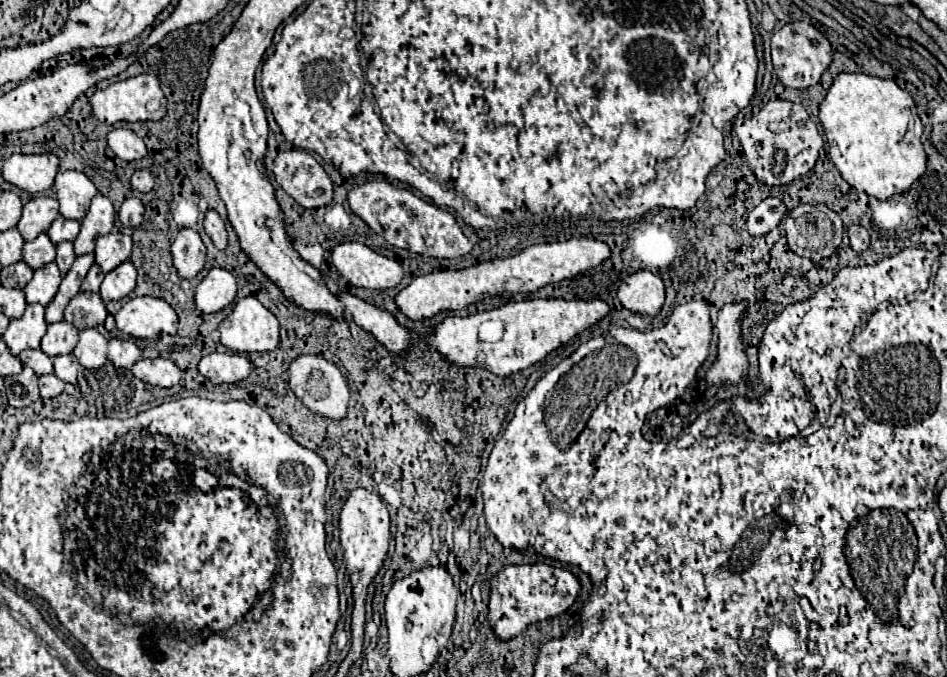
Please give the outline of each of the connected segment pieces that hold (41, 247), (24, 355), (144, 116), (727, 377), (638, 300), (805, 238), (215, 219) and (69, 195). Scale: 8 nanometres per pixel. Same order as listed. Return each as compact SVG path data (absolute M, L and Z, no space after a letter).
M43 234L43 236L37 236L33 242L25 242L23 246L23 262L37 270L49 262L55 260L55 246L51 244L51 240Z
M27 350L27 352L21 352L19 354L19 360L21 360L23 366L33 368L33 372L37 376L43 376L43 374L51 374L53 372L53 360L43 350Z
M141 74L141 76L133 76L121 82L111 84L105 90L97 90L91 98L89 98L89 106L91 106L91 116L95 120L99 120L101 124L115 124L115 122L145 122L145 120L159 120L165 116L167 110L167 102L163 96L163 90L159 88L159 80L151 74Z
M747 302L727 304L721 308L717 316L717 332L719 332L719 356L707 372L705 380L709 384L731 382L737 384L747 380L747 356L741 344L741 316L747 308Z
M639 270L621 282L617 298L631 312L657 316L665 302L663 280L647 270Z
M799 204L793 212L789 212L783 218L783 228L785 228L785 236L787 236L787 244L789 248L803 258L809 258L813 262L819 262L827 256L831 256L837 246L841 244L843 238L843 222L841 216L833 210L829 210L825 204Z
M209 210L209 212L205 214L203 226L205 226L207 236L213 240L215 248L225 250L225 246L227 246L227 230L225 230L225 224L223 224L221 216L219 216L215 210Z
M59 172L55 178L59 214L67 220L83 220L97 188L83 172Z

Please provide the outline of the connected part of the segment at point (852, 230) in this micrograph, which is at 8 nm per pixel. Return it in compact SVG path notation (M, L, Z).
M849 226L847 228L847 236L851 240L851 248L855 252L863 252L869 248L869 234L863 226Z

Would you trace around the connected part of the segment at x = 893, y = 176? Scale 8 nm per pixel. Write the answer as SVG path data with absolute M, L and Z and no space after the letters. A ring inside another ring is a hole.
M857 72L839 74L819 106L819 120L829 142L833 164L843 180L859 192L887 200L889 196L907 192L927 168L927 154L921 142L923 125L916 104L895 80L881 80ZM911 118L914 125L909 128Z

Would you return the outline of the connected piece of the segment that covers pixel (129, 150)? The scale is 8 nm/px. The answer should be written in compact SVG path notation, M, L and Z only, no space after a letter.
M127 128L111 130L109 136L107 136L107 140L109 140L109 148L111 148L121 160L133 162L133 160L141 160L141 158L147 154L145 142L143 142L133 130L127 130Z

